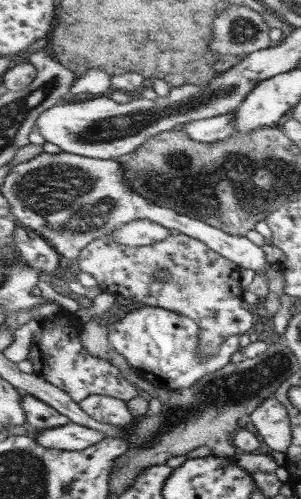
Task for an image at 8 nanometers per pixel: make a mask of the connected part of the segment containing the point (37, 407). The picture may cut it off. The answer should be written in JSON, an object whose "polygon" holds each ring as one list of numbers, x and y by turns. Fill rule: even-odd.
{"polygon":[[23,392,23,408,26,410,26,427,36,427,36,429,50,429,60,427,71,422,71,419,60,413,55,407,44,403,35,395]]}

